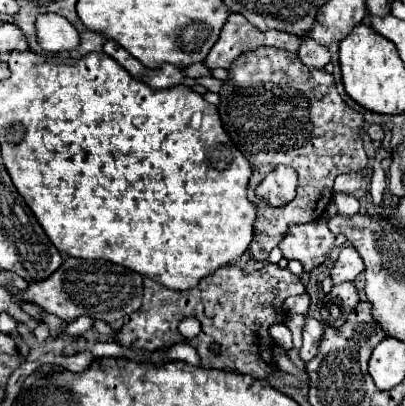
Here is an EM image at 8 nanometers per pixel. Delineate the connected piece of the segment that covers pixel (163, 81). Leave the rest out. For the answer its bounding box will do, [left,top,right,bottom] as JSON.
[104,40,184,88]

